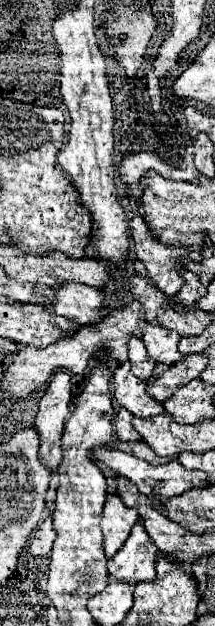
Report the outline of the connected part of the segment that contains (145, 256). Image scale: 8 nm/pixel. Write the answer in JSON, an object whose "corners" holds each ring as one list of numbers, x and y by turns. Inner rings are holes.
{"corners":[[140,215,130,221,130,227,136,257,148,269,148,279,152,281,152,285,156,285,156,289,166,293,168,297,176,295,184,285,178,269,183,268,182,259,188,253,188,247,162,245,158,239,154,239,152,231]]}

